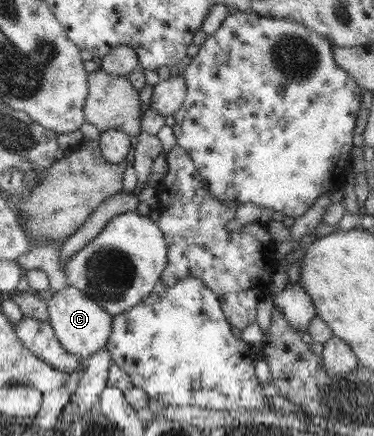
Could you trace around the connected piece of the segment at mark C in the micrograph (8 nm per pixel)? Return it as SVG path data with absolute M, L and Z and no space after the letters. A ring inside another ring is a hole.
M67 285L61 291L51 292L48 296L48 310L49 322L69 355L81 361L107 347L108 337L112 331L112 315L81 290Z

